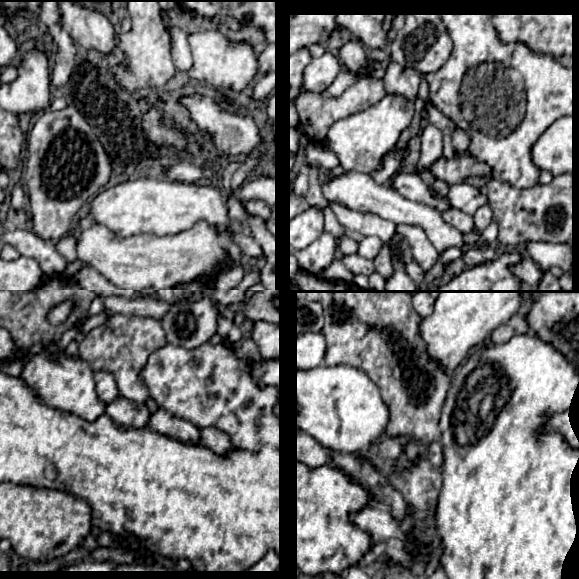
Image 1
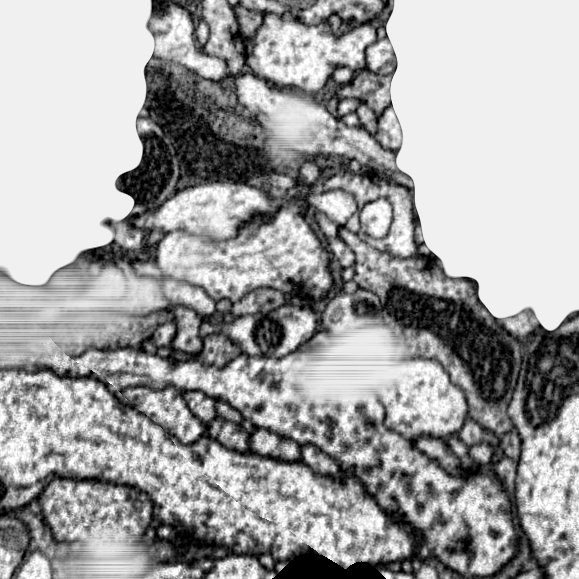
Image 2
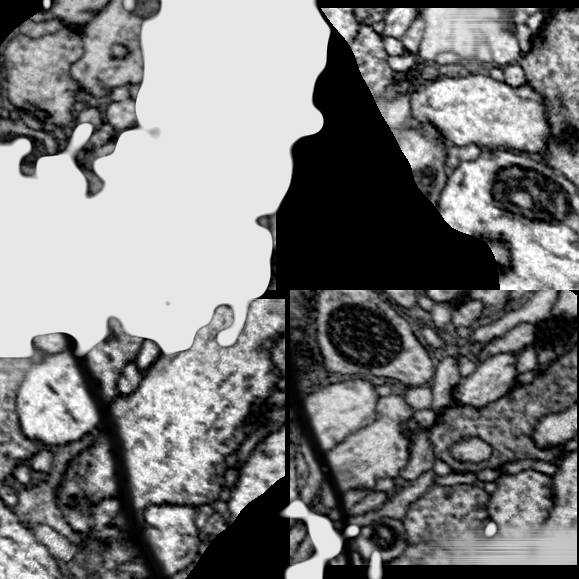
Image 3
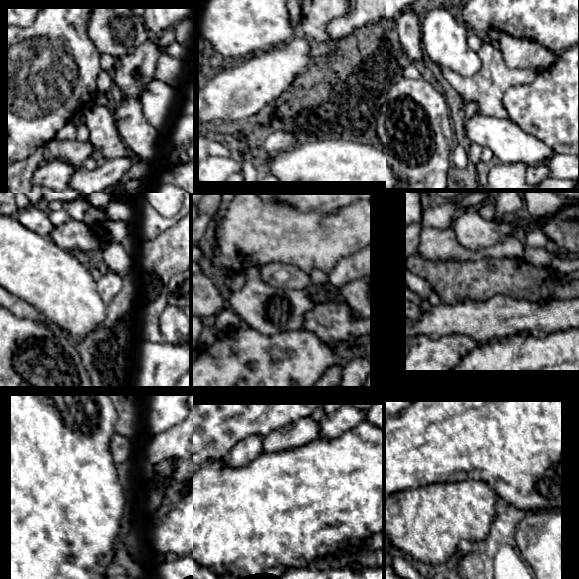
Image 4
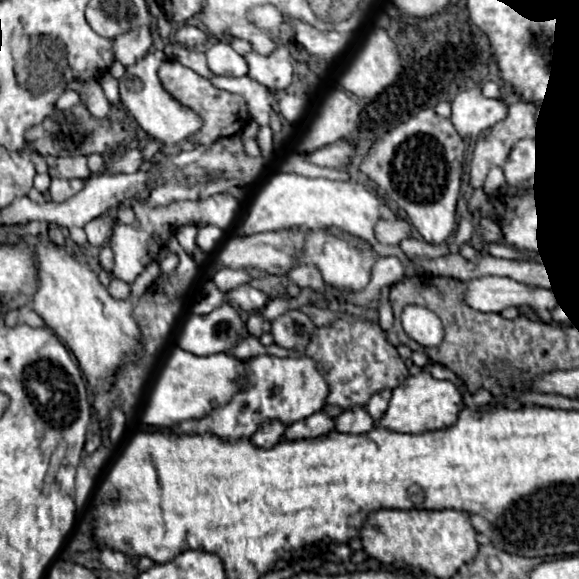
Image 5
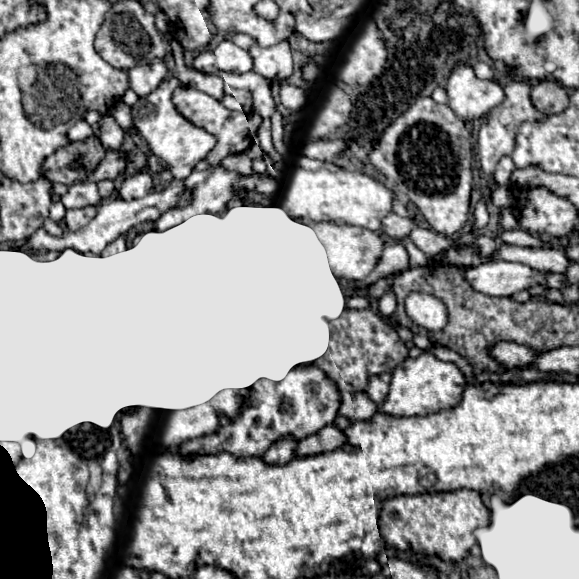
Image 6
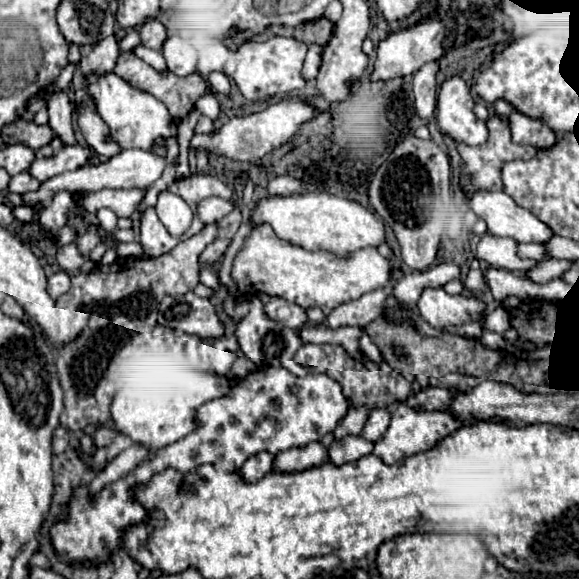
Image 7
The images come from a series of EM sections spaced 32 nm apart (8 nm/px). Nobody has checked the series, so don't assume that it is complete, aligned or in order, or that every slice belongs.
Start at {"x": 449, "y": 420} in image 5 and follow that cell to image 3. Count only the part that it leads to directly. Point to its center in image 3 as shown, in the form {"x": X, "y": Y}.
{"x": 518, "y": 509}

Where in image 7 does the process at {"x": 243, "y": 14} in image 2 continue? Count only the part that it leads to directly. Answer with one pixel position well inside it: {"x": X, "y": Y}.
{"x": 319, "y": 33}

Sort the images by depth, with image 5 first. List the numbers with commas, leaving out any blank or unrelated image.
5, 6, 3, 1, 7, 4, 2

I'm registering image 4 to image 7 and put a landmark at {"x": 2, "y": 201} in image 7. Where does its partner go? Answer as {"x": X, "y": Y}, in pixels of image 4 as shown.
{"x": 38, "y": 210}

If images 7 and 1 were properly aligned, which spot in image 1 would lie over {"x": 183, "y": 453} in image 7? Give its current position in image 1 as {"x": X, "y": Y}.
{"x": 314, "y": 452}

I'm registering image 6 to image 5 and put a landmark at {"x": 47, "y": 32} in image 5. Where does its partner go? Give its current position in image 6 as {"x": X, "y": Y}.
{"x": 54, "y": 62}

